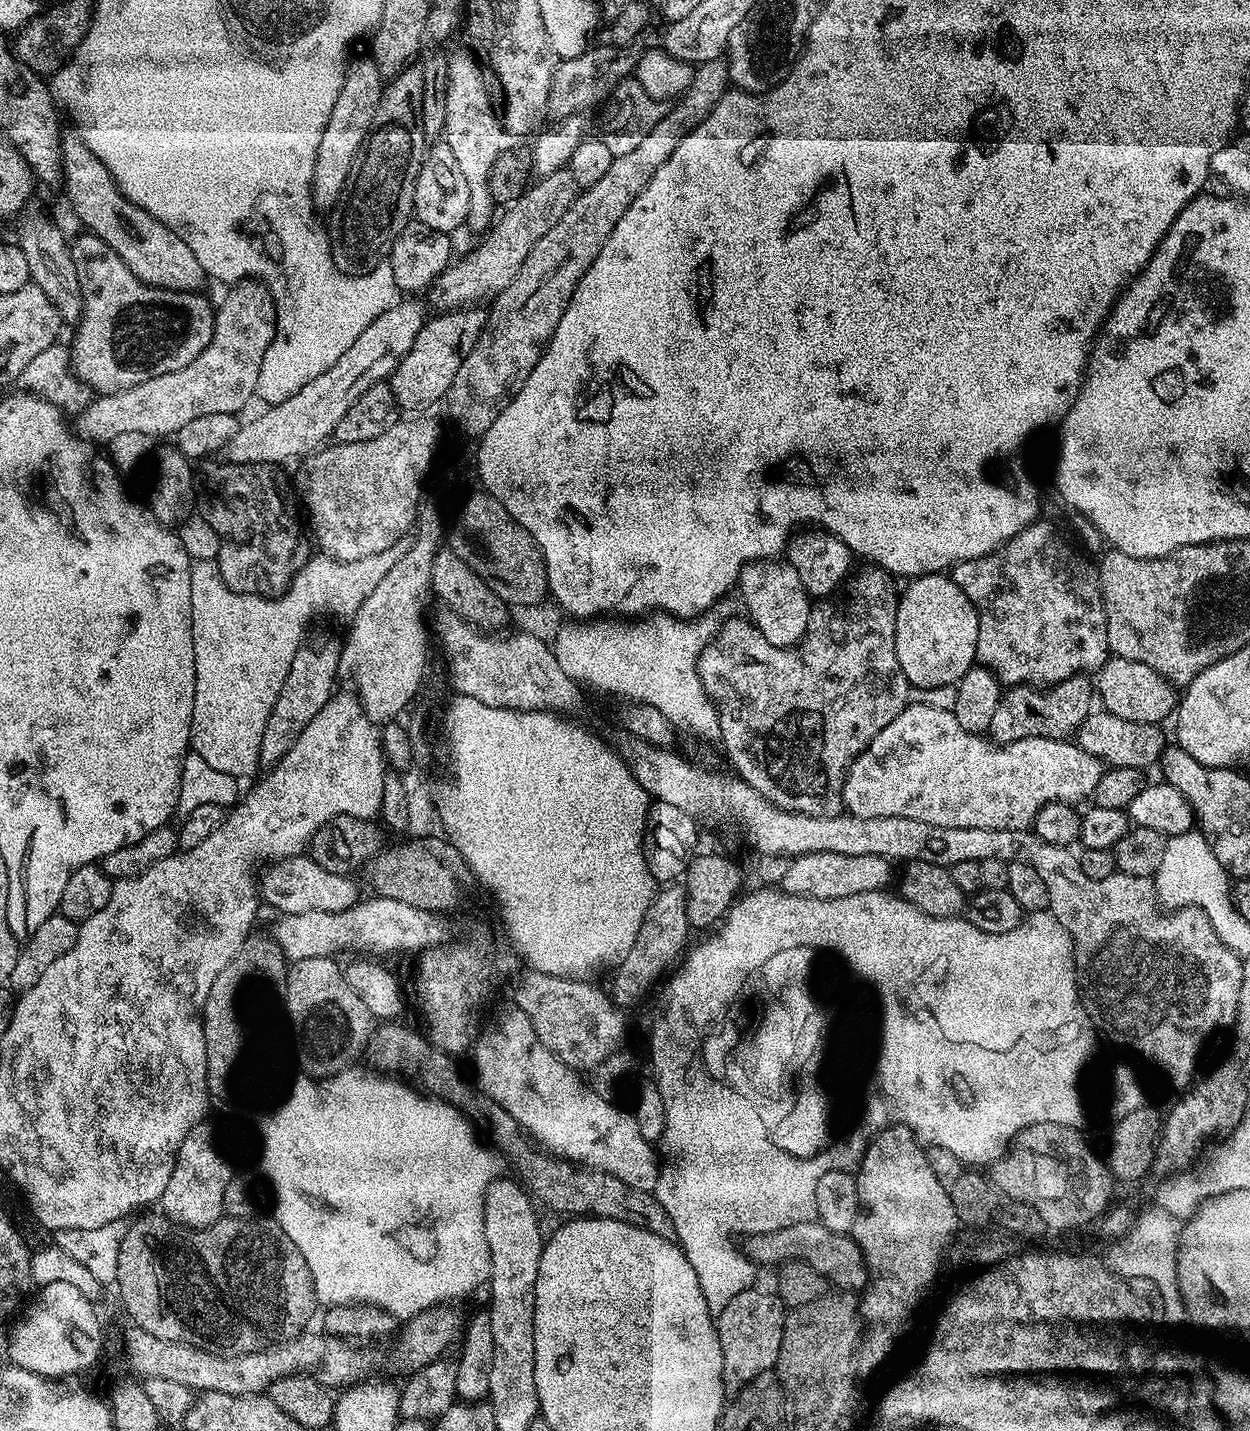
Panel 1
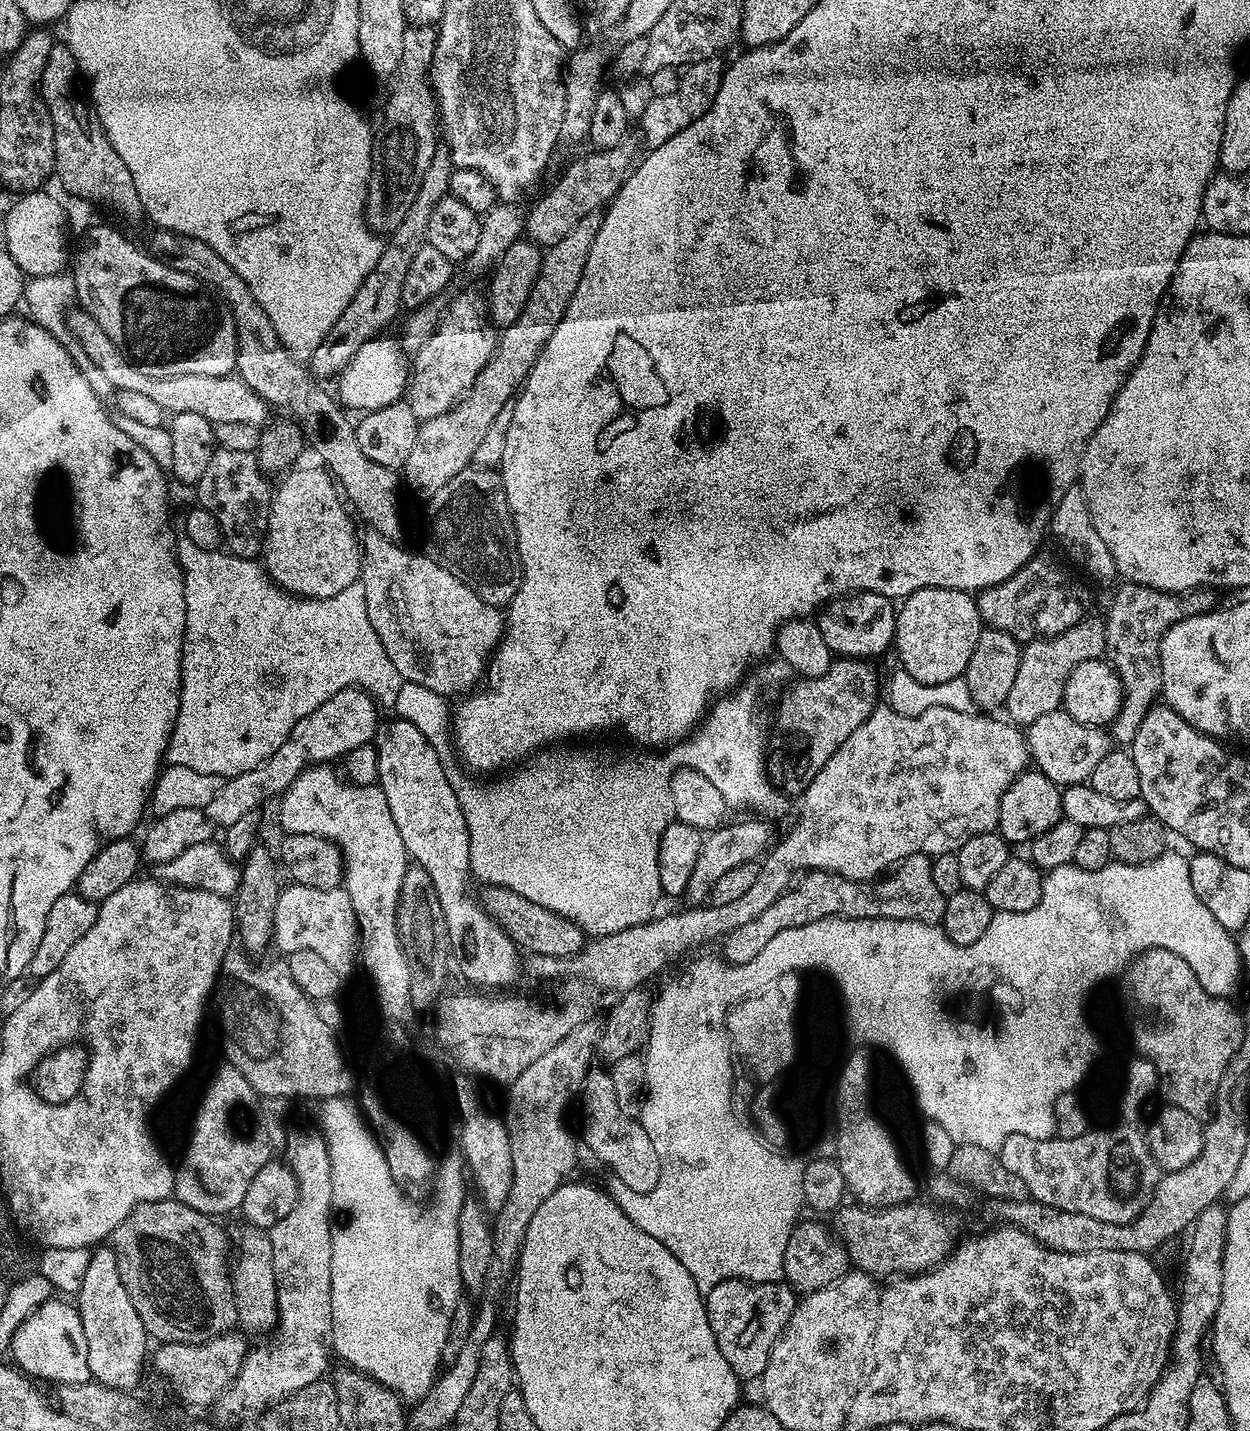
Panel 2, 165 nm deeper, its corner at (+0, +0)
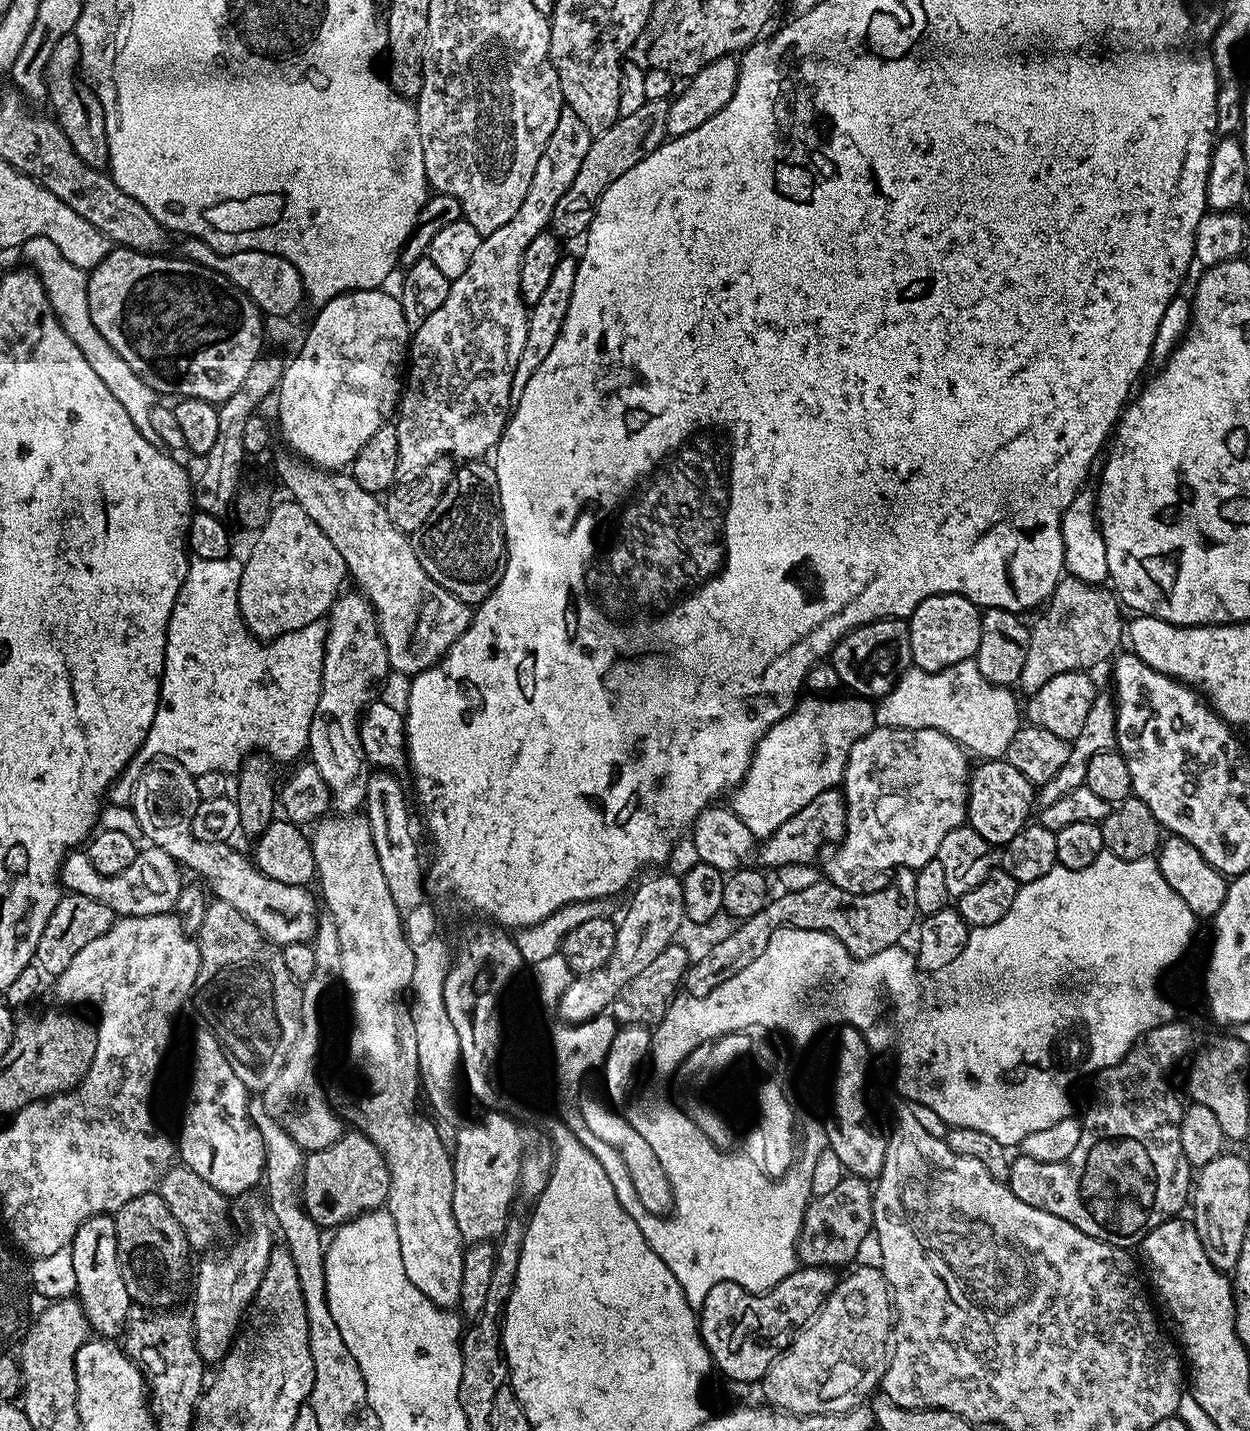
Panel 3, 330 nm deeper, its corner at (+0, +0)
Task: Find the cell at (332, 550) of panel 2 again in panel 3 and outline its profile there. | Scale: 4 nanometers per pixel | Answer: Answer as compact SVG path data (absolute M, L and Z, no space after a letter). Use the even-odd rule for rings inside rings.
M295 502L277 503L273 507L266 526L255 533L256 545L252 553L244 560L244 569L240 575L238 586L238 606L248 631L261 642L279 641L288 632L302 630L302 626L310 626L321 618L327 617L337 596L341 595L340 583L346 580L346 569L342 562L342 554L334 550L334 542L322 534L318 522L302 510Z

